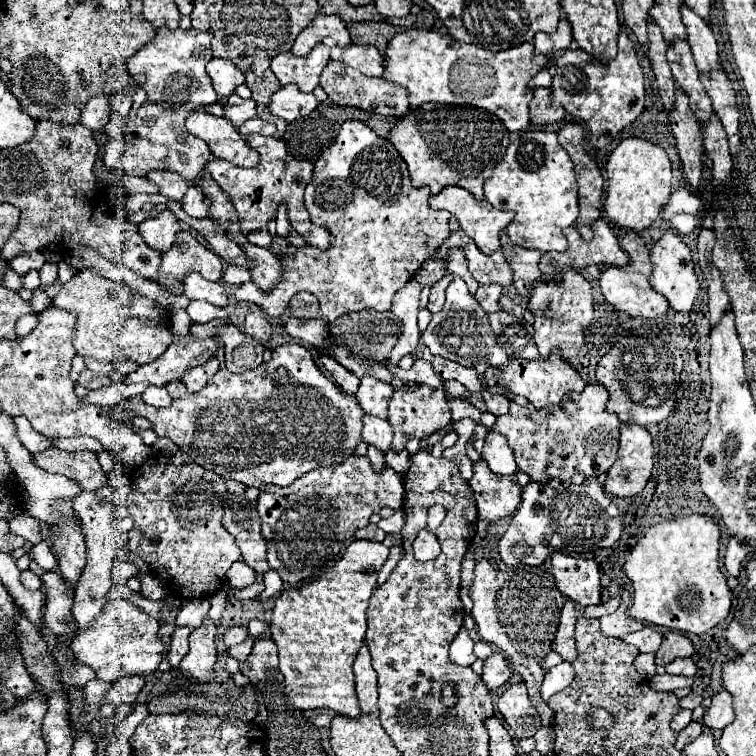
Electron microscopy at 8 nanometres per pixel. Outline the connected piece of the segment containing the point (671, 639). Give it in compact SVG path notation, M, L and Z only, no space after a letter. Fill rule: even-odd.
M668 632L668 634L664 634L662 646L656 652L656 664L666 666L674 658L690 658L692 654L694 654L694 646L692 646L692 642L688 640L686 634Z

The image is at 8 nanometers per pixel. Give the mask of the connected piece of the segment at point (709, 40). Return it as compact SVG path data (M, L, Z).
M684 4L680 8L680 12L682 12L682 22L686 26L686 32L688 32L686 40L688 40L690 48L692 48L698 70L708 72L708 70L720 68L718 44L716 44L716 38L714 38L710 26Z

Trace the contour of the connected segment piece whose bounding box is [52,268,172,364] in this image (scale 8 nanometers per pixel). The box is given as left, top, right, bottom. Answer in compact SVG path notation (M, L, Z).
M86 268L76 272L66 284L62 284L52 304L78 314L74 348L80 356L92 356L110 362L130 358L138 364L146 364L148 360L158 358L170 346L172 332L166 322L140 320L136 316L130 316L130 304L136 294L138 292L132 290L126 282L114 282L100 276L96 270Z

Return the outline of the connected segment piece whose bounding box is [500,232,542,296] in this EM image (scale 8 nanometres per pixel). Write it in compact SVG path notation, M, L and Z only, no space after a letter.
M500 232L500 244L502 244L504 258L512 268L516 292L520 296L528 296L530 294L528 286L532 286L534 282L540 282L540 278L542 278L542 272L538 268L538 262L540 262L542 254L538 250L528 250L528 248L514 246L508 240L506 232Z

